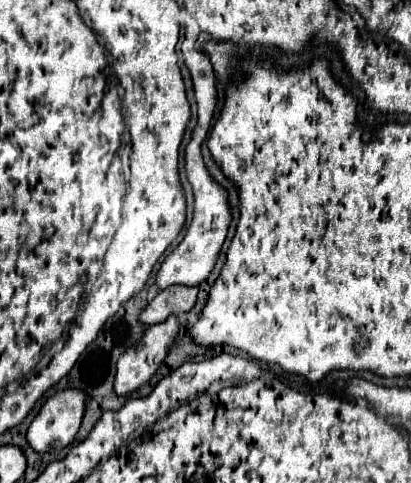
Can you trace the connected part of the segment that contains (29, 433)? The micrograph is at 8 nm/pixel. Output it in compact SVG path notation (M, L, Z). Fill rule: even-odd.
M68 388L52 394L26 430L26 440L34 452L66 448L78 434L86 398L80 390Z

